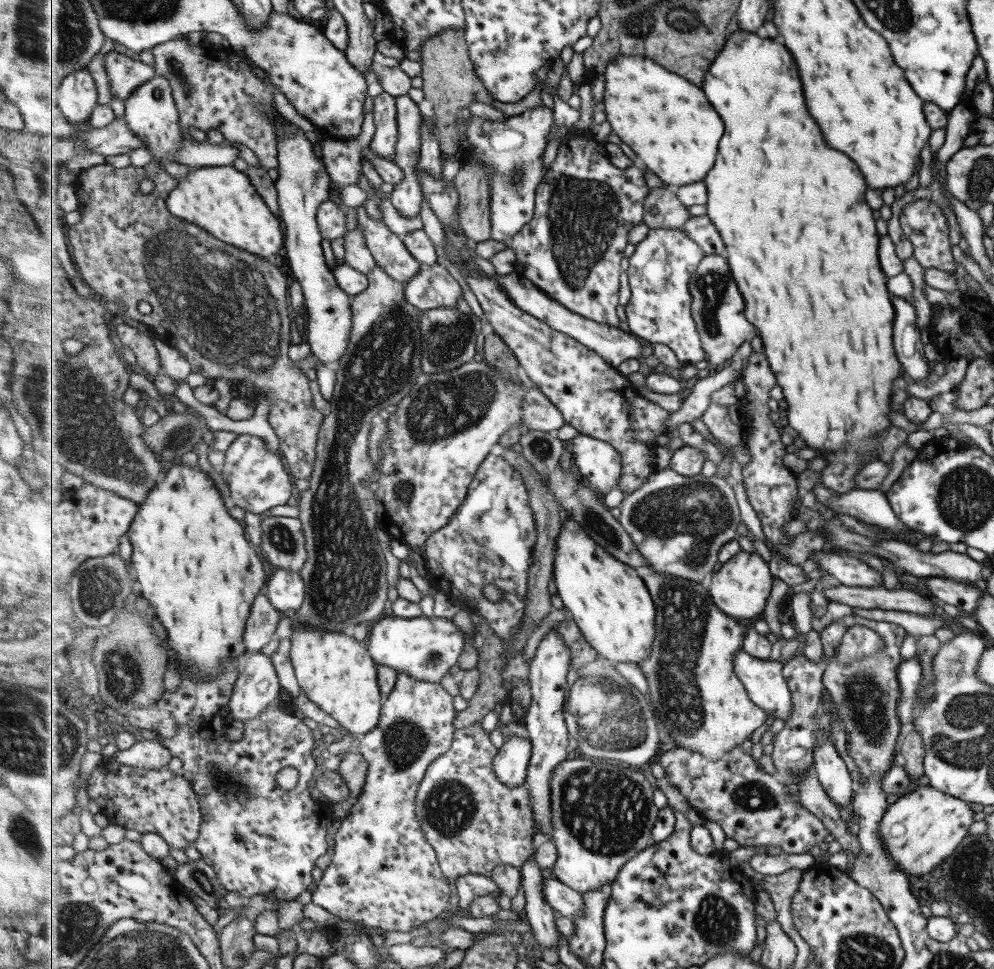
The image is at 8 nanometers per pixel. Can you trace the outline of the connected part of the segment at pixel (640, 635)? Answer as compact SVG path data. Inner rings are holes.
M569 516L559 533L555 558L554 581L558 596L593 648L615 663L634 662L639 665L649 659L653 651L653 641L657 640L657 605L648 585L644 578L637 574L637 570L613 556L608 549L590 537L577 520L571 520Z

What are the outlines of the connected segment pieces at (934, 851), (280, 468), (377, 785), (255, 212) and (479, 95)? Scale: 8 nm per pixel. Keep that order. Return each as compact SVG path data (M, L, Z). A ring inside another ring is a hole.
M916 785L887 806L879 820L877 835L890 860L905 875L919 878L940 864L968 835L973 814L969 804L963 800L948 796L928 785Z
M240 434L231 444L221 473L230 489L231 503L258 515L287 504L293 496L294 478L282 455L273 454L263 438L253 434Z
M405 671L398 672L395 689L384 699L380 723L356 742L355 749L369 764L364 792L334 835L332 863L316 884L312 900L345 922L389 932L411 932L439 918L445 908L453 908L457 898L453 885L441 871L436 849L425 836L424 825L417 816L417 798L429 766L451 751L459 713L453 706L453 696L439 682L415 679Z
M233 165L189 171L169 193L168 208L175 216L199 225L217 239L262 258L277 256L283 250L282 219L277 218L257 192L248 173Z
M448 31L440 36L435 36L425 42L421 48L421 64L423 78L423 92L425 98L433 104L434 114L437 116L437 127L439 128L439 138L441 150L447 156L458 153L461 149L461 132L457 128L460 121L461 112L471 106L473 102L483 102L501 111L505 117L520 115L527 109L541 107L541 84L537 82L537 88L529 92L523 100L519 102L501 102L493 98L492 92L488 91L483 81L477 77L476 65L473 64L472 57L463 31Z

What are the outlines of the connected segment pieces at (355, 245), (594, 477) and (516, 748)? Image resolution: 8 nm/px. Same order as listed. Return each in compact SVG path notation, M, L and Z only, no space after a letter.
M357 224L352 232L348 232L344 240L346 249L345 263L365 275L372 272L377 266L377 262L372 251L368 248L363 227Z
M578 433L568 447L574 455L574 467L596 490L605 494L613 488L619 488L619 479L623 475L623 456L615 446L605 440Z
M513 736L504 743L494 760L496 774L510 788L526 787L526 777L532 758L532 742Z

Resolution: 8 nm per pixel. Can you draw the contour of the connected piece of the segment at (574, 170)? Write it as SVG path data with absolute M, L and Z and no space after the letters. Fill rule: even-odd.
M569 134L562 140L545 180L541 182L536 214L521 229L519 235L513 238L509 248L515 253L515 264L523 272L522 276L531 280L553 300L557 300L558 304L599 324L625 327L617 316L623 249L630 243L633 227L645 223L645 199L651 193L651 188L643 176L643 170L633 165L625 170L617 168L605 154L593 152L591 140L589 150L577 146L575 140L579 138L581 134L573 134L573 138Z

